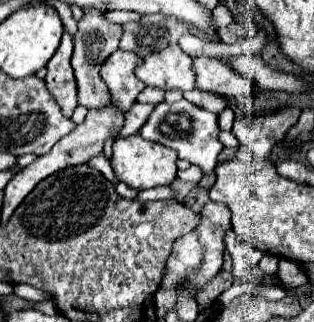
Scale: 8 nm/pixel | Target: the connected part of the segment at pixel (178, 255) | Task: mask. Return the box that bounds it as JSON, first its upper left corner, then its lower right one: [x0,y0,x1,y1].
[160,200,232,294]

